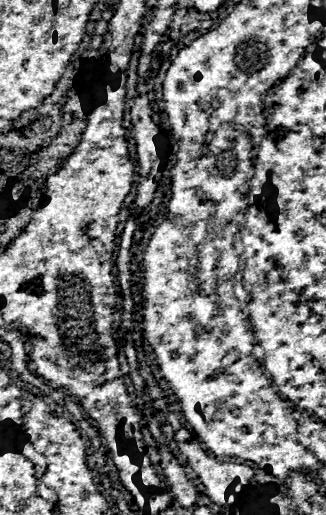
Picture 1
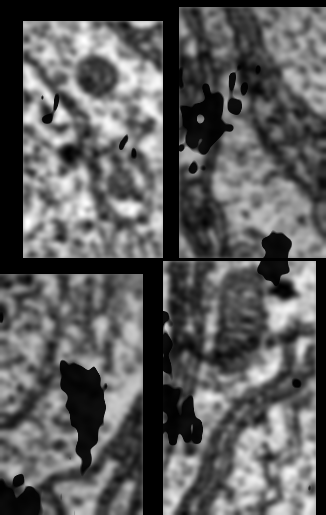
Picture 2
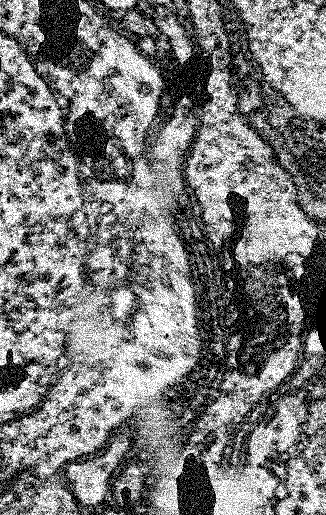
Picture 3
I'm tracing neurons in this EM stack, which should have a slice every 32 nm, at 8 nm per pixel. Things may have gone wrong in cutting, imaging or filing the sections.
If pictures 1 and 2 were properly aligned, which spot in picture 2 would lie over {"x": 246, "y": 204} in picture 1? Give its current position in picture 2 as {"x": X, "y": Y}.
{"x": 101, "y": 224}

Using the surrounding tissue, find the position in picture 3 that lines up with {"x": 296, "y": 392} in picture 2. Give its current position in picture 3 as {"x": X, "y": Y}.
{"x": 306, "y": 387}

